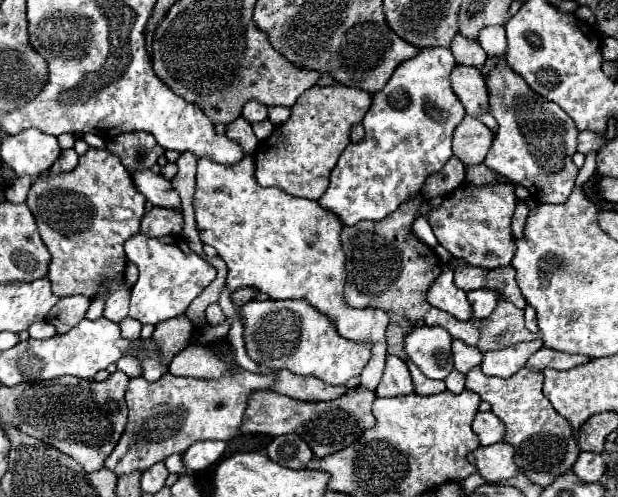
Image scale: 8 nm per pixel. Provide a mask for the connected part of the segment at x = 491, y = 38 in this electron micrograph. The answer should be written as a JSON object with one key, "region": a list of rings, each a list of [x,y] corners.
{"region":[[[502,25],[484,27],[478,33],[478,41],[488,55],[504,55],[506,53],[506,35]]]}

